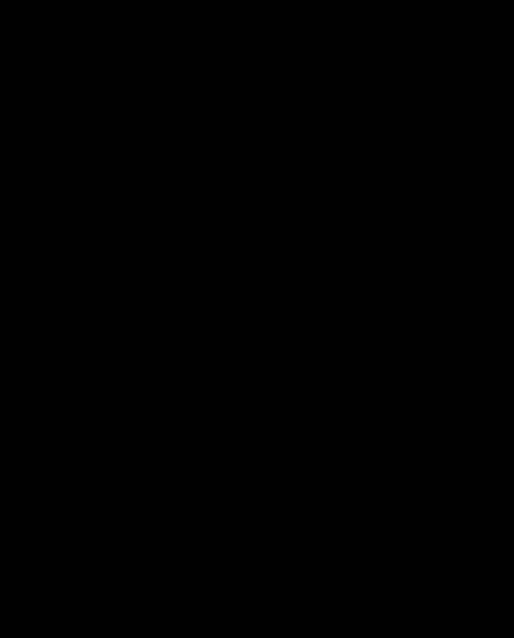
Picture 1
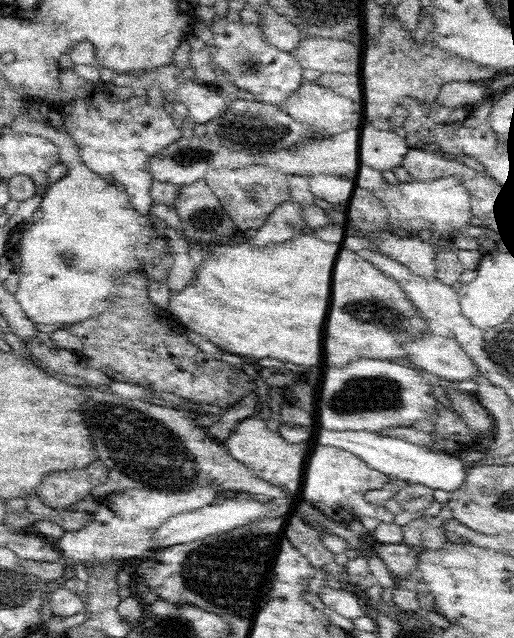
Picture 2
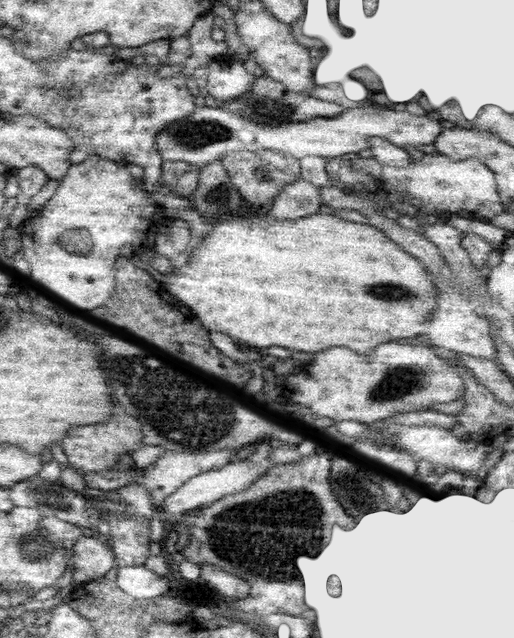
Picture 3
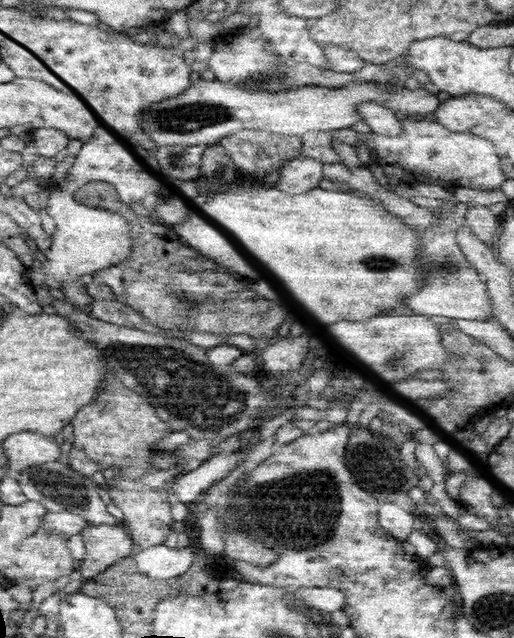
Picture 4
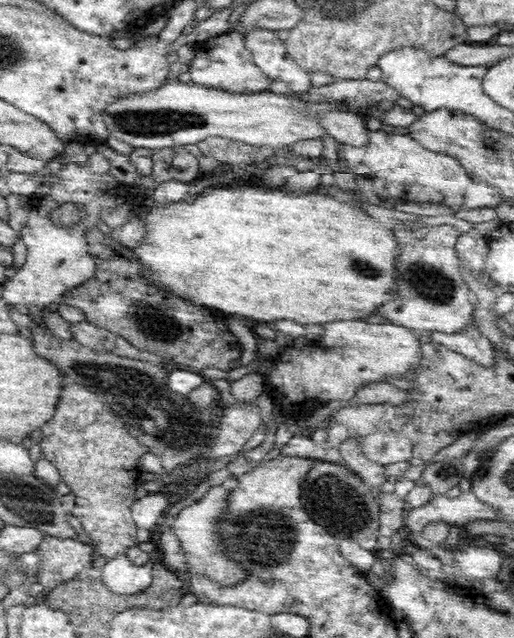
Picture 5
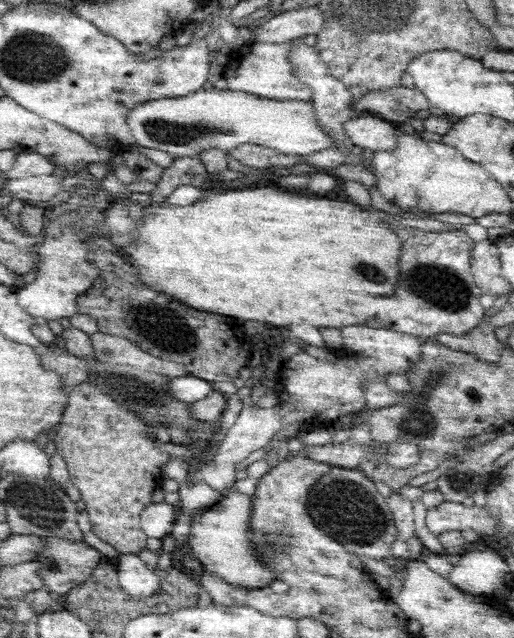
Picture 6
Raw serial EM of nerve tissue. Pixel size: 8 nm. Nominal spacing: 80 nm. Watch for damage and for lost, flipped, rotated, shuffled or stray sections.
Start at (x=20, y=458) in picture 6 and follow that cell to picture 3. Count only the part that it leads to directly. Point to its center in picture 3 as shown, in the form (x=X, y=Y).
(x=2, y=466)

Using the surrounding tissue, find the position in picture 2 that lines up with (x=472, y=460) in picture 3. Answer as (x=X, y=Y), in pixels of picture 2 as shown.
(x=442, y=474)

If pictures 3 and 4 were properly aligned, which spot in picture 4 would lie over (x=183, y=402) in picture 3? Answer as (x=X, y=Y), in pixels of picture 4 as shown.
(x=193, y=390)

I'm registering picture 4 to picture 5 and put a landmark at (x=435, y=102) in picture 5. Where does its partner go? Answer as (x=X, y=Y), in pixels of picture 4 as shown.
(x=461, y=86)

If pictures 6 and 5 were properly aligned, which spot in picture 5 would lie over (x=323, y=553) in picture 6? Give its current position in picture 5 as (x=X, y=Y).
(x=310, y=547)

